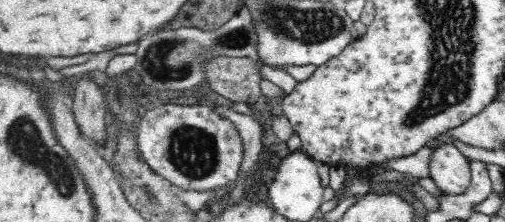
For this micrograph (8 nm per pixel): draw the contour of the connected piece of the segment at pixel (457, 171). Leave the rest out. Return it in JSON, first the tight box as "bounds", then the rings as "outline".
{"bounds":[430,143,471,196],"outline":[[[452,143],[433,150],[430,172],[430,178],[445,196],[465,195],[471,187],[470,161]]]}

